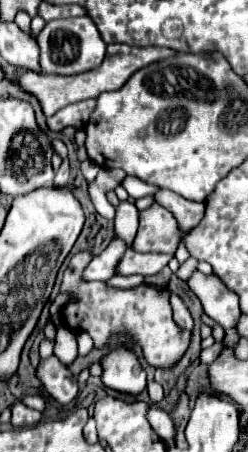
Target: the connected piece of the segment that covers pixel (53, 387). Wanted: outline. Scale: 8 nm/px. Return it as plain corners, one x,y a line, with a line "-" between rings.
54,355
44,359
38,367
38,377
46,389
46,393
56,399
58,403
66,405
78,395
78,385
72,373
66,369
64,363
60,363

